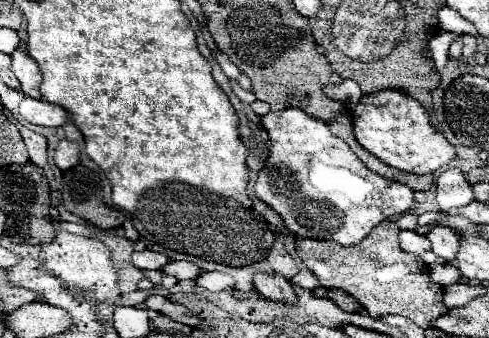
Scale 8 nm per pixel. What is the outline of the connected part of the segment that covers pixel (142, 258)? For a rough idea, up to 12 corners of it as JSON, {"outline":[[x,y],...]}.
{"outline":[[149,249],[133,251],[137,269],[161,269],[169,257]]}

